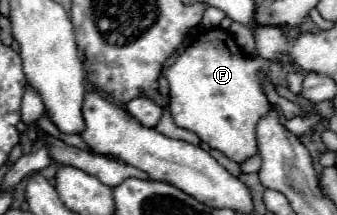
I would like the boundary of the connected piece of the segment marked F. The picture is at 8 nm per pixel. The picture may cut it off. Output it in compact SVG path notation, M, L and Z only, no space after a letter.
M223 29L201 33L179 59L163 69L169 83L169 105L175 125L193 131L211 149L243 163L257 153L257 123L271 111L263 81L269 77L269 61L247 57L235 39Z

